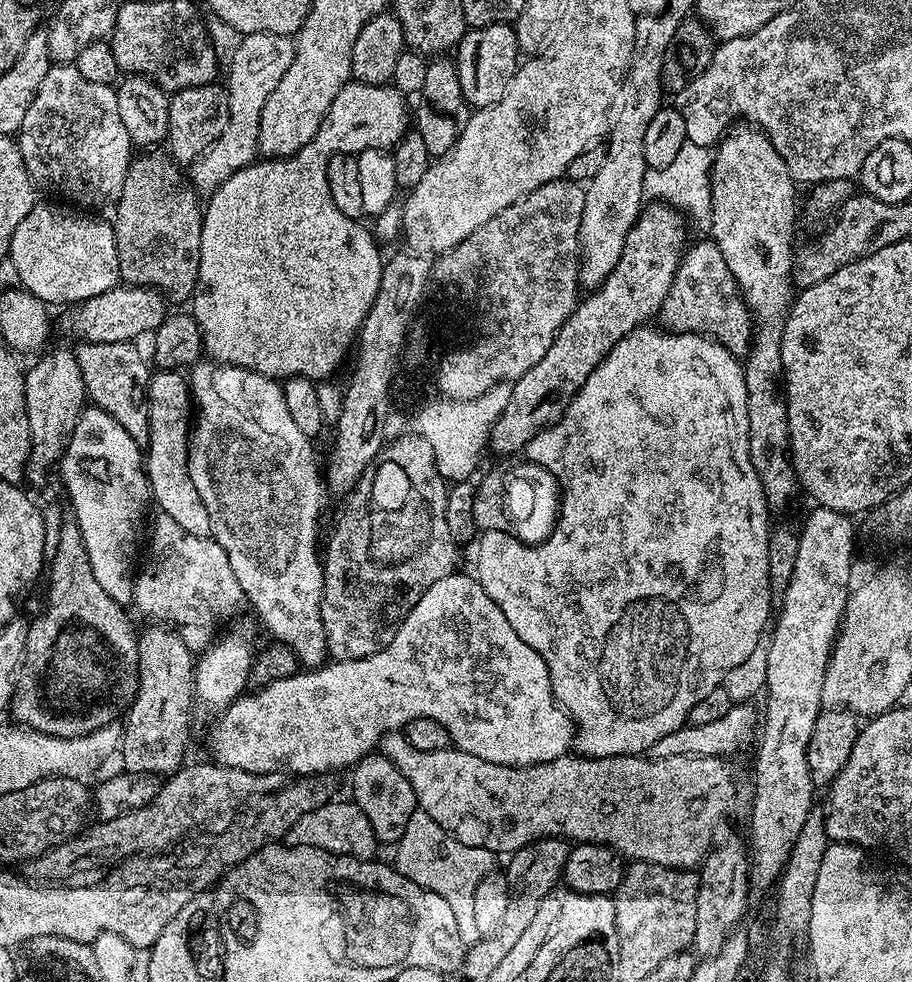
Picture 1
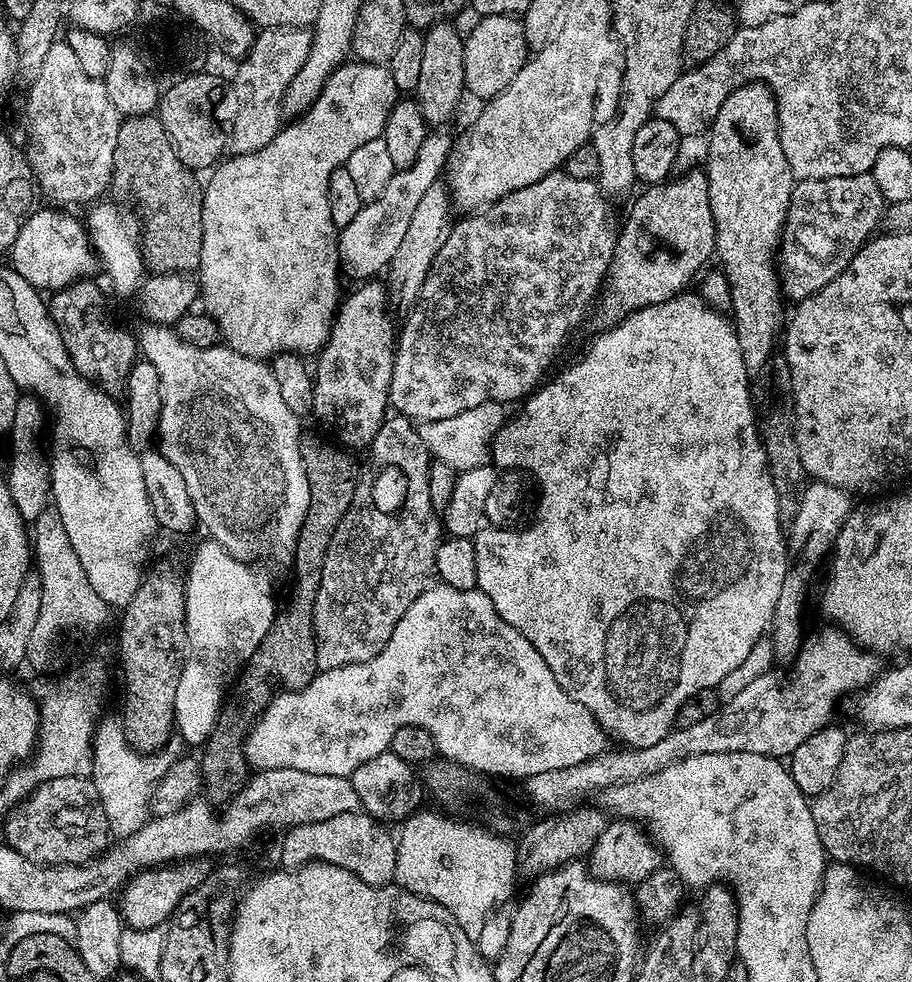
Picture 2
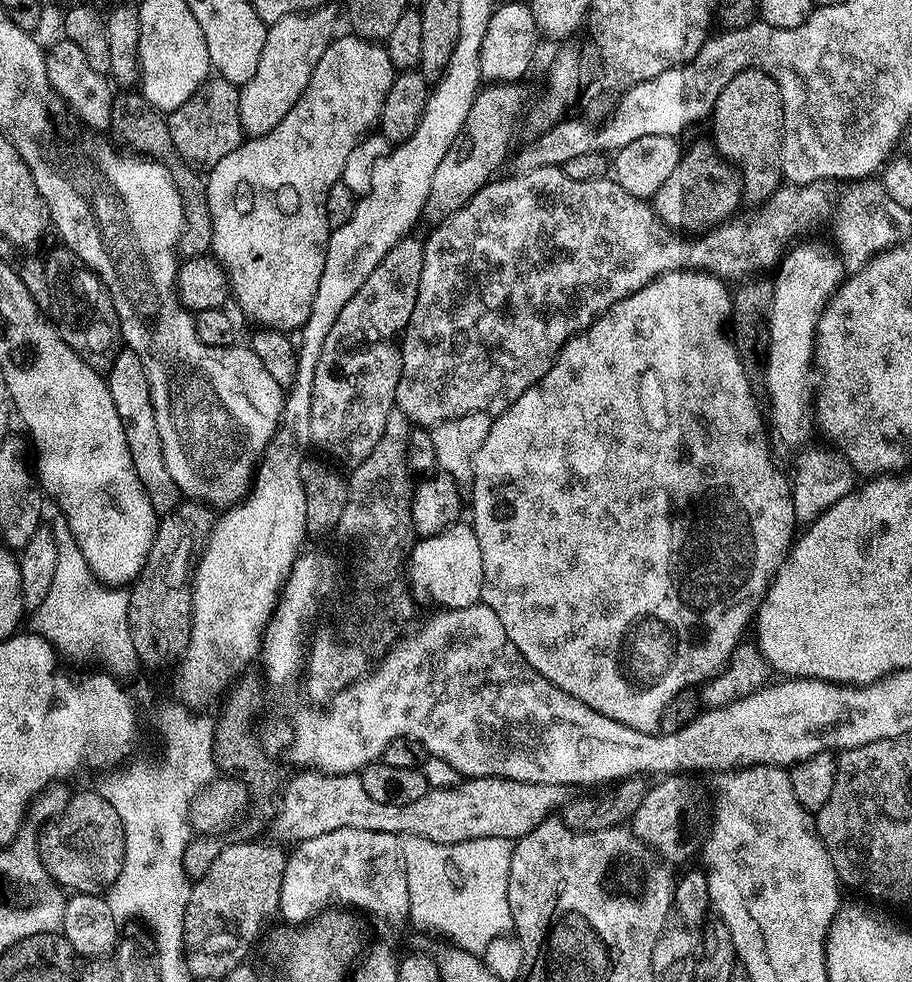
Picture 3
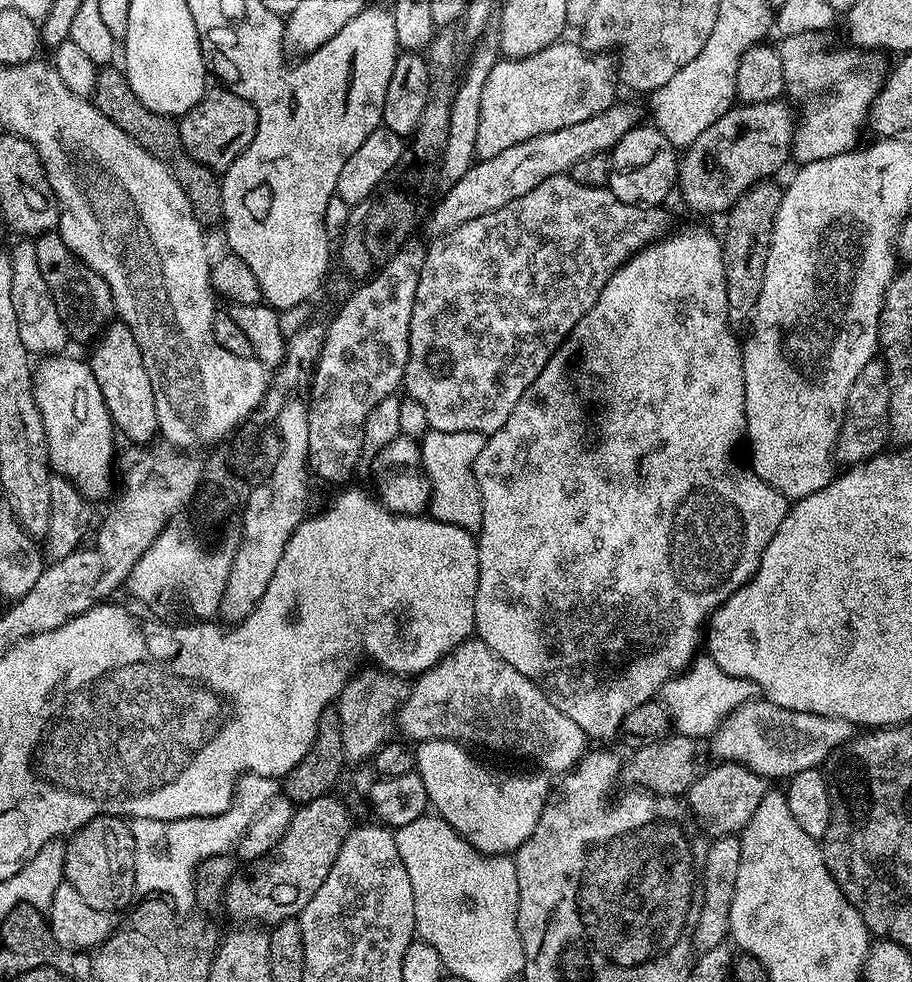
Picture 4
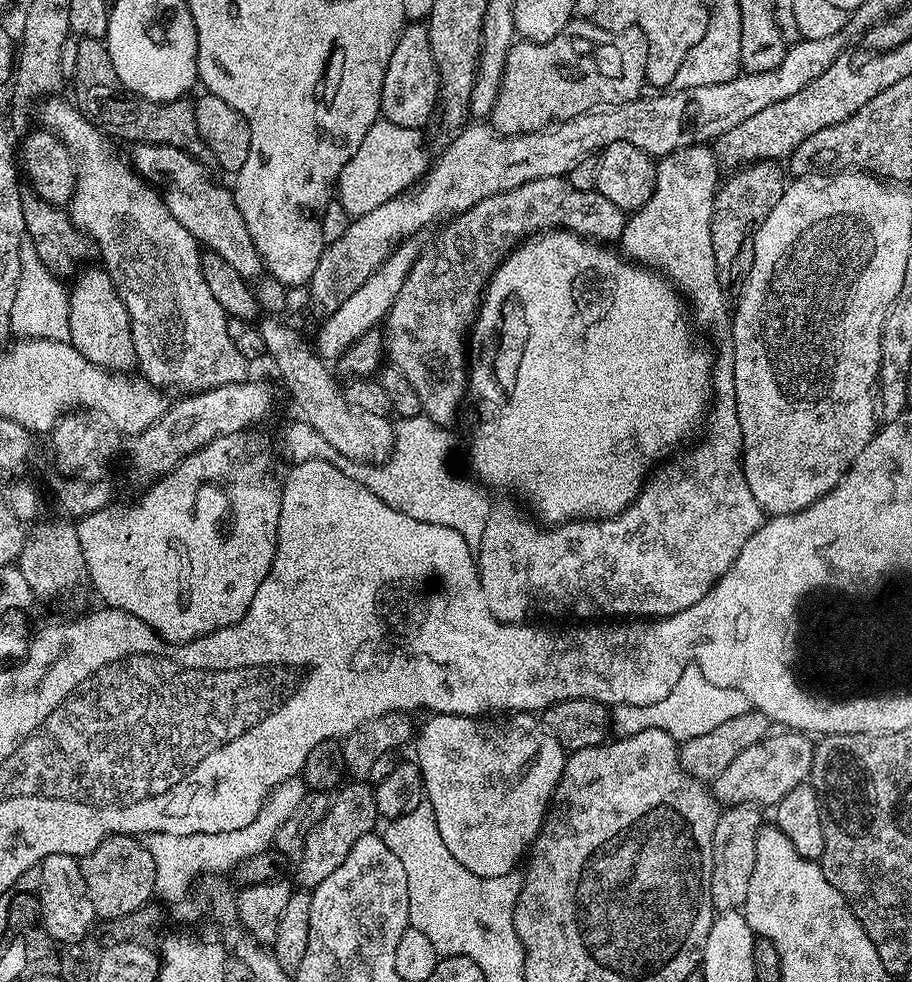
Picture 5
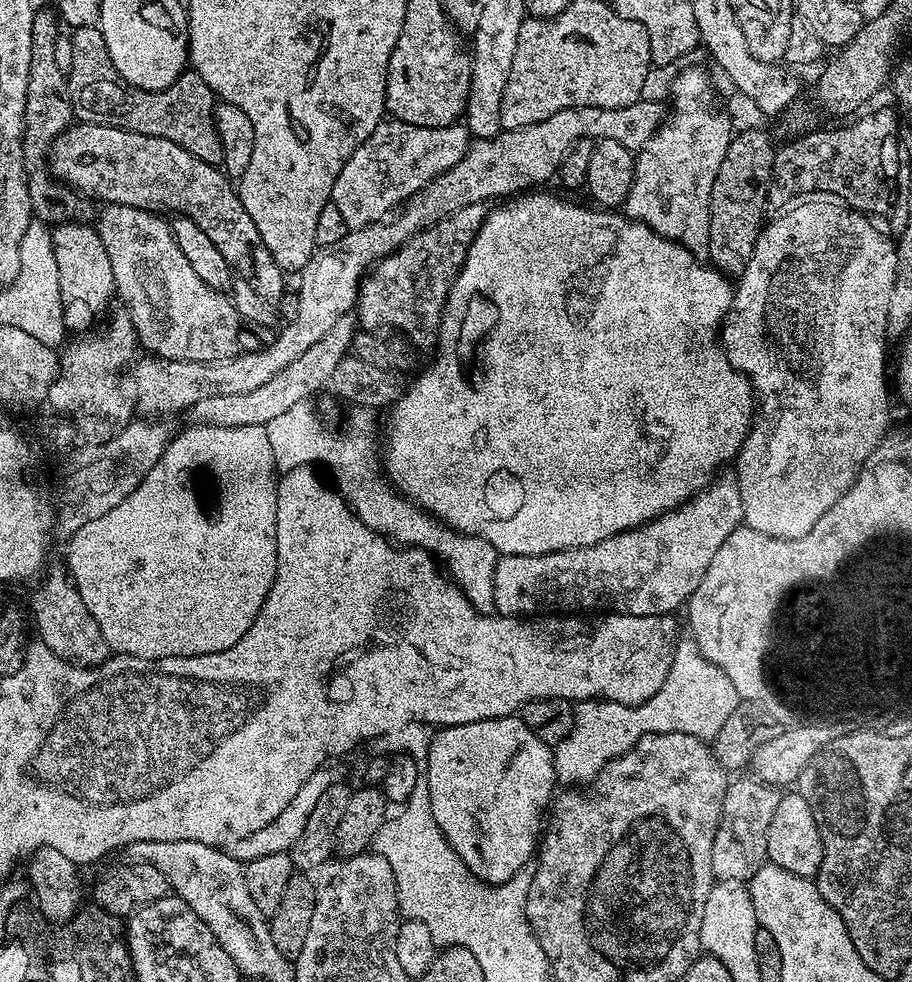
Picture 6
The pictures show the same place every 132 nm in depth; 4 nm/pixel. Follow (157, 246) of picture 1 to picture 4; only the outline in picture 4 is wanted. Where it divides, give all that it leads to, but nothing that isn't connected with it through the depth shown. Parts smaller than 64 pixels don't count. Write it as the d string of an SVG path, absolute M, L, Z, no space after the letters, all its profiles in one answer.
M104 66L96 73L96 88L94 103L106 118L110 118L128 136L133 136L154 158L158 158L174 174L174 178L182 186L190 206L194 210L197 220L201 225L219 225L224 211L222 210L222 190L220 189L221 177L212 169L202 166L186 150L180 141L180 125L173 117L154 114L130 90L130 82L124 76L123 71L116 66Z

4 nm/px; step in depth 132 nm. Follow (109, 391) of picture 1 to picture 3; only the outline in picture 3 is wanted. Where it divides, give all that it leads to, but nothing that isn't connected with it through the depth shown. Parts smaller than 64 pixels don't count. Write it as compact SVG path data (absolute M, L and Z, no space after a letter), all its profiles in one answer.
M56 246L49 256L43 257L46 278L44 292L48 296L46 312L58 334L82 362L86 362L95 372L104 374L112 367L114 358L122 351L122 337L118 314L114 310L108 291L99 276L77 258L70 249Z

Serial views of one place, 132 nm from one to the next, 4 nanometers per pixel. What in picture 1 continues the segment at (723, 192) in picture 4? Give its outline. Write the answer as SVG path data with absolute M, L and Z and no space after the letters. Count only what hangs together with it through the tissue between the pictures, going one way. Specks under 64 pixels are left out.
M652 202L641 211L630 234L626 234L626 246L622 250L622 258L618 258L618 266L610 270L610 274L599 288L589 291L585 295L588 297L585 300L583 297L577 303L570 318L566 318L566 322L558 330L554 342L550 342L550 350L546 350L546 355L535 366L530 366L530 370L526 370L526 374L522 374L522 378L518 378L512 384L512 393L506 402L506 410L502 410L502 414L494 422L492 433L488 435L491 451L496 451L500 456L508 456L511 452L521 453L530 442L530 438L534 438L534 434L538 434L541 428L549 428L551 424L561 420L568 404L575 398L586 378L594 374L594 370L604 361L606 354L610 354L612 347L622 342L622 338L626 338L626 334L630 334L635 328L647 325L651 321L648 319L651 316L653 319L659 313L680 265L682 255L680 244L689 243L690 232L687 227L684 229L684 224L686 225L684 212L668 203Z

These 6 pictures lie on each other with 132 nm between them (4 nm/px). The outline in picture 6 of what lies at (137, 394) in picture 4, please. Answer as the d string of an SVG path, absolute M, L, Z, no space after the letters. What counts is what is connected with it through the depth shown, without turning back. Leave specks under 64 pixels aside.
M92 224L55 225L52 228L52 244L54 259L58 262L58 287L62 289L64 323L73 333L80 334L91 329L109 311L108 303L116 296L110 257L106 254L106 246L102 246L99 231Z

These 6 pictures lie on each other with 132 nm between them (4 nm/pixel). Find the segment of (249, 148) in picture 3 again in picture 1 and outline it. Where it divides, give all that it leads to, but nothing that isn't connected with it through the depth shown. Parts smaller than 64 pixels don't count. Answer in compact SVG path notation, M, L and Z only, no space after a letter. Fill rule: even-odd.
M349 82L342 90L338 90L338 98L330 102L330 111L322 118L320 129L315 138L306 142L302 150L298 150L293 156L283 158L260 158L248 164L242 170L238 170L230 178L226 178L216 191L207 197L206 207L203 209L204 225L202 225L202 246L200 247L200 265L198 266L198 282L196 291L192 293L190 301L191 315L196 317L200 333L204 339L204 352L215 363L233 364L239 368L252 368L264 376L271 376L281 382L290 376L305 376L307 380L317 382L327 381L340 368L348 347L353 347L359 330L364 324L366 314L374 302L374 294L378 294L378 282L382 282L382 270L385 257L380 256L381 245L375 235L363 223L354 218L346 218L338 206L330 198L330 182L326 182L326 166L334 154L350 153L359 155L368 149L382 149L389 151L395 147L396 141L404 135L404 104L406 98L395 88L388 84L361 84ZM351 132L376 132L376 140L352 140Z

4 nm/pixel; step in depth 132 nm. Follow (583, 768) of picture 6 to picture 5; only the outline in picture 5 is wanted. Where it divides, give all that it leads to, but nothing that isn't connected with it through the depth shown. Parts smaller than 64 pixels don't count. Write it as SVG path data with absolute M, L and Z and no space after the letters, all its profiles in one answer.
M694 666L684 669L678 678L674 690L662 698L662 702L644 703L635 708L629 704L622 704L611 709L612 728L617 737L638 734L647 728L666 730L678 742L698 738L698 734L707 734L714 730L714 726L722 726L722 722L730 722L730 718L738 718L738 714L746 714L750 705L746 694L737 688L723 688L714 686Z

